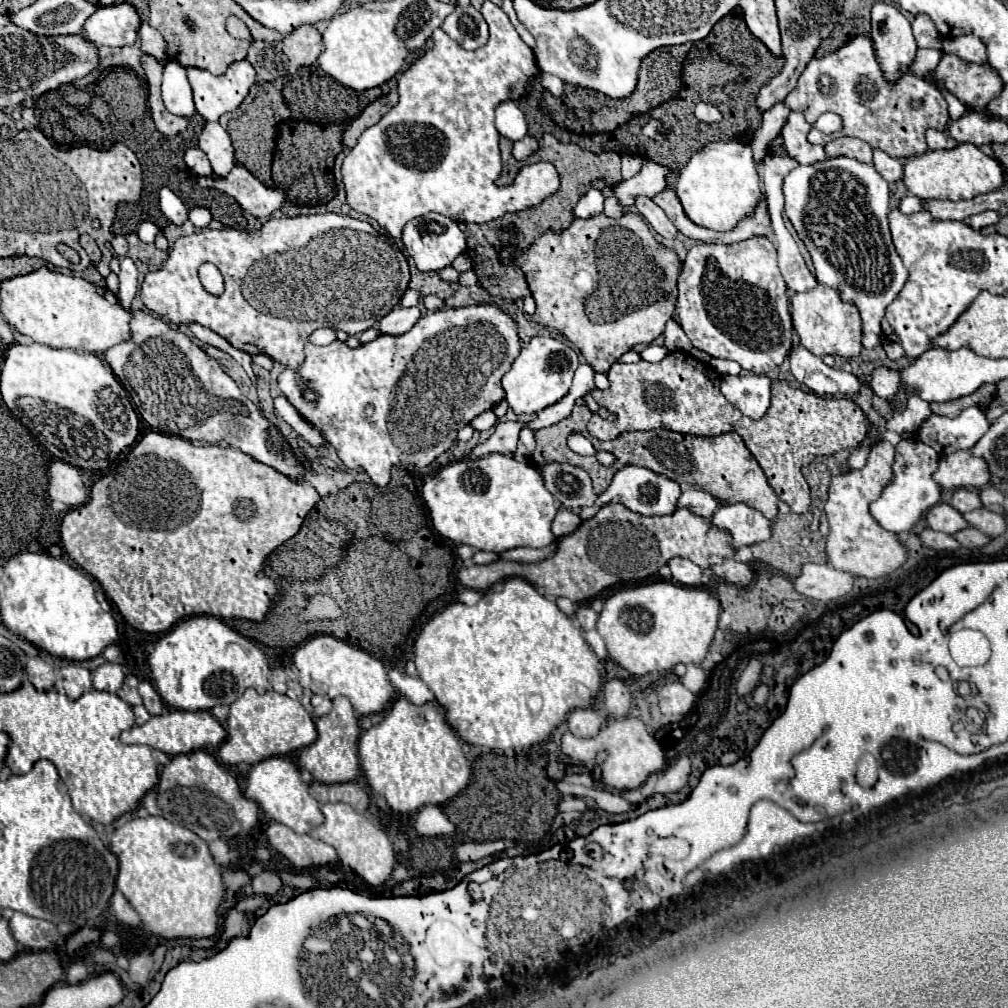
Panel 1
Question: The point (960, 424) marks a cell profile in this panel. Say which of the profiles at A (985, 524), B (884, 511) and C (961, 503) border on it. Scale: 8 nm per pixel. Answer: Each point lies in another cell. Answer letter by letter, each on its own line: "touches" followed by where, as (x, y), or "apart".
A: apart
B: touches (929, 445)
C: apart

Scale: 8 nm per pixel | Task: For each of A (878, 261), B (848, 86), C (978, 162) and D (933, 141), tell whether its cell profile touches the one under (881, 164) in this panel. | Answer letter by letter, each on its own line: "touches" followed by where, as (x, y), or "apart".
A: touches (879, 174)
B: touches (888, 154)
C: touches (903, 169)
D: apart

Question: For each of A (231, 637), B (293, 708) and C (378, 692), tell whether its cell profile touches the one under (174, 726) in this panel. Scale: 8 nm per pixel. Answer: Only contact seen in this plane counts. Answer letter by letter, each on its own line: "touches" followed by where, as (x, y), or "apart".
A: touches (187, 710)
B: touches (225, 736)
C: apart

